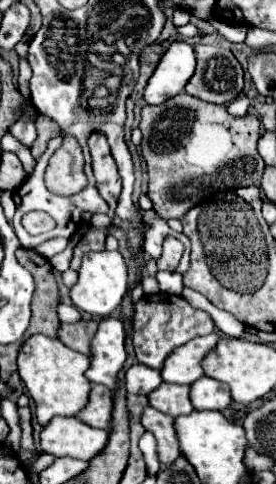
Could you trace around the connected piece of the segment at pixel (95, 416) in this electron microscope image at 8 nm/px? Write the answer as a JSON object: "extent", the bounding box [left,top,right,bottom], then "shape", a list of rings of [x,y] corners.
{"extent":[77,385,113,429],"shape":[[[93,385],[89,393],[89,403],[83,411],[77,413],[77,419],[97,429],[109,429],[111,409],[113,409],[113,395],[109,387]]]}

